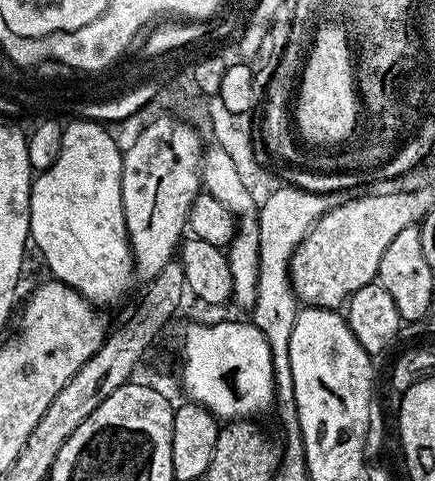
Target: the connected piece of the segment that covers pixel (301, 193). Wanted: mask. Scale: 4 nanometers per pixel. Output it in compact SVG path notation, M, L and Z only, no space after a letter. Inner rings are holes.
M281 186L268 202L258 209L258 273L256 274L256 300L252 309L252 322L264 334L272 354L274 367L274 398L291 396L294 393L292 382L292 362L290 343L292 326L300 311L300 302L290 284L290 259L300 246L300 242L310 233L312 226L328 210L327 197L308 190Z

